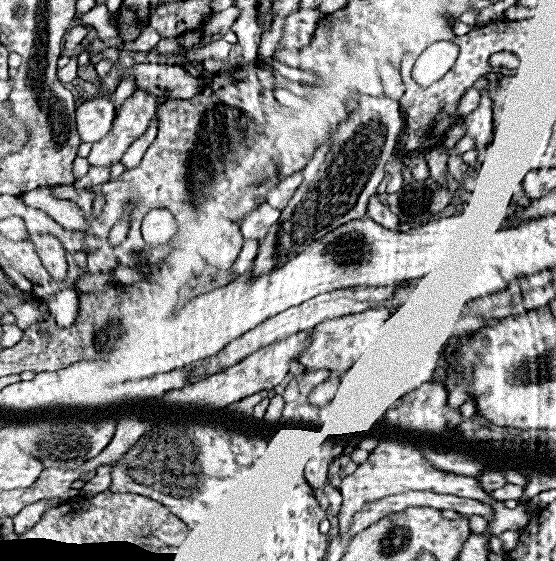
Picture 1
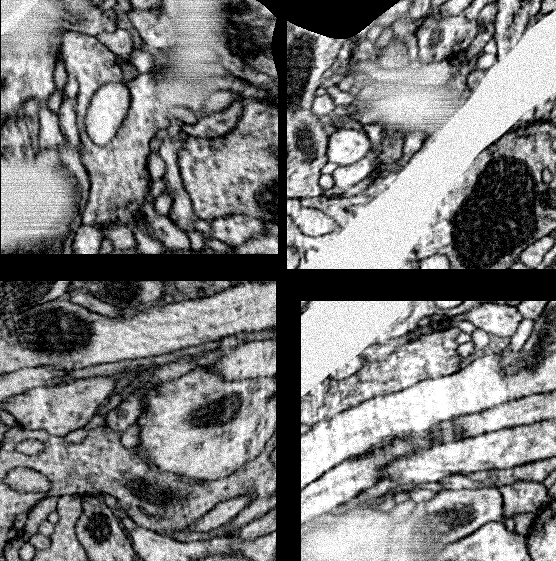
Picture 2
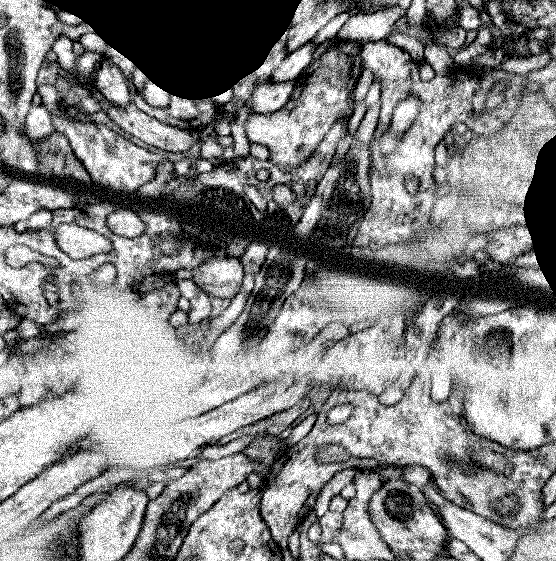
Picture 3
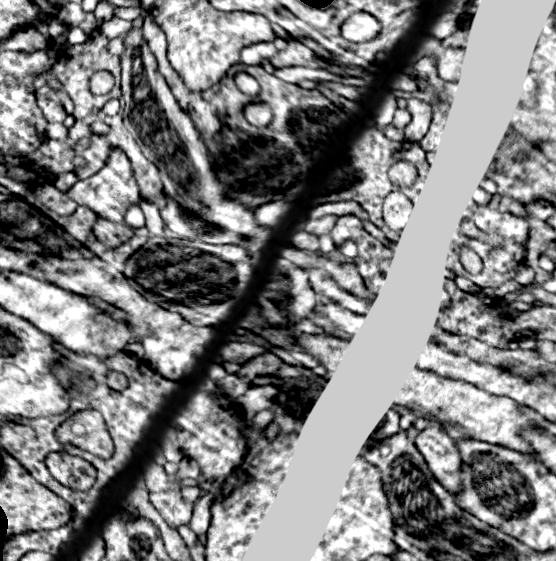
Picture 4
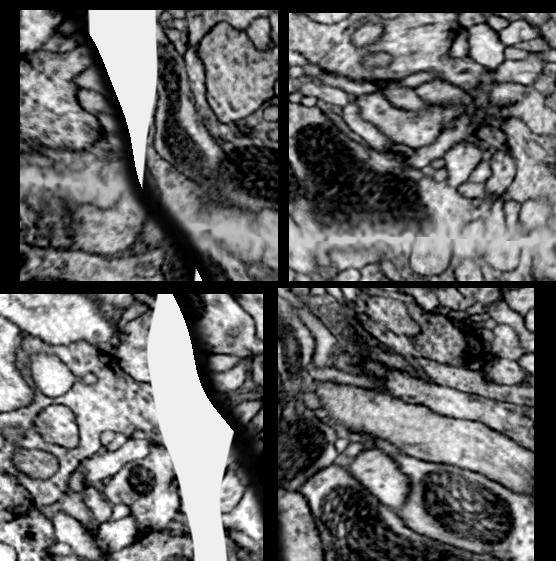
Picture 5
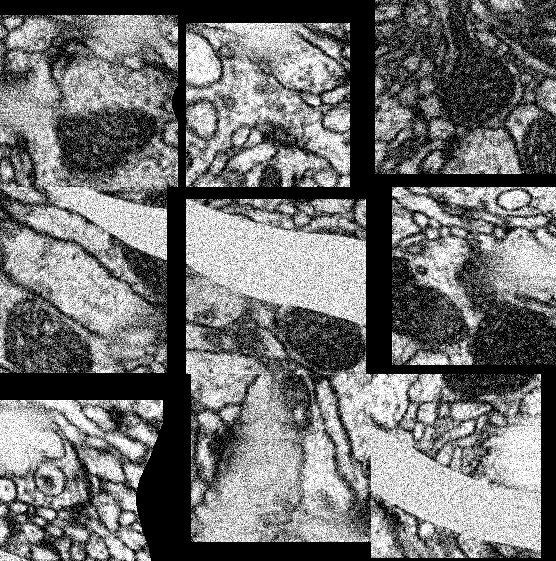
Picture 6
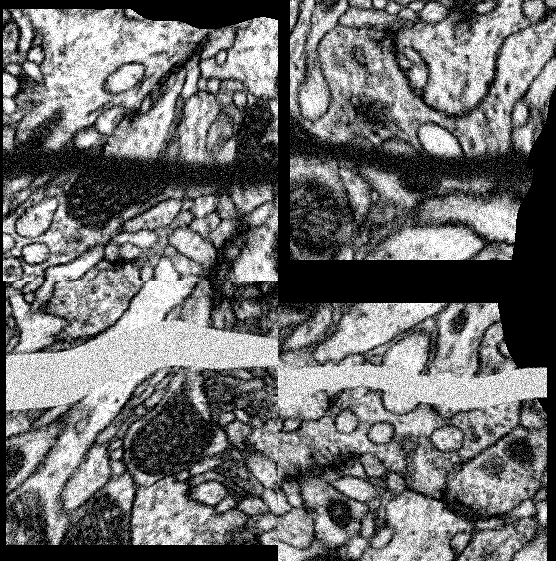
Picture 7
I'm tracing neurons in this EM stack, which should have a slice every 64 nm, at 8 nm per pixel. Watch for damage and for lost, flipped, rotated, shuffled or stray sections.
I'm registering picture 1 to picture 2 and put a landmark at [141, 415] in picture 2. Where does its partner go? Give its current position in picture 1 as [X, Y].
[478, 373]

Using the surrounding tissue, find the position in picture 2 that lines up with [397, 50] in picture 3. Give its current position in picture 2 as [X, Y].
[95, 42]

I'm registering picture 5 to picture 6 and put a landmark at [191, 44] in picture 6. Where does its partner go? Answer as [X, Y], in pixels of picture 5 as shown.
[43, 357]

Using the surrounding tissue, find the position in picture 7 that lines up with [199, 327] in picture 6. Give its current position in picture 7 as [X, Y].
[433, 192]

